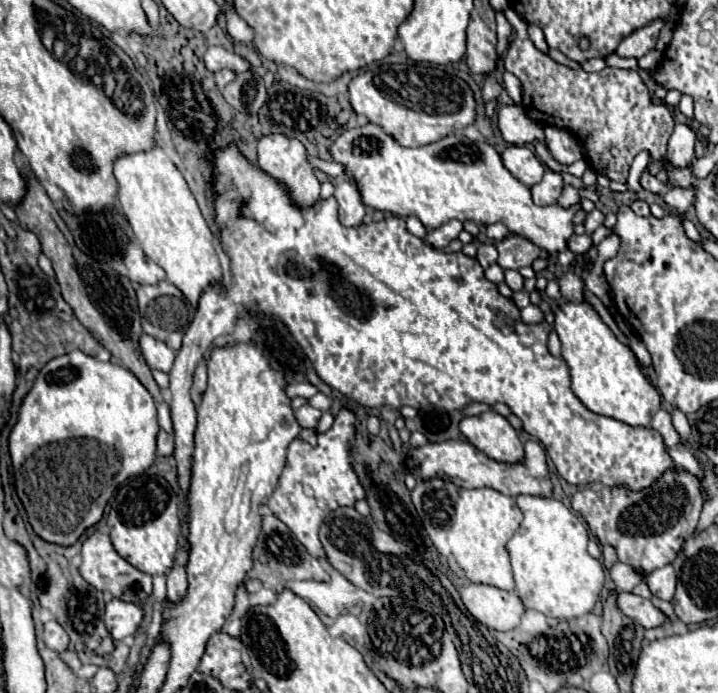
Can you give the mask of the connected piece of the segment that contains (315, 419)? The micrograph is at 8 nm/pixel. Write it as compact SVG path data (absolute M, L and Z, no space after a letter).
M303 405L295 411L295 419L301 425L301 429L315 429L319 423L321 411L319 409L311 409L311 405Z

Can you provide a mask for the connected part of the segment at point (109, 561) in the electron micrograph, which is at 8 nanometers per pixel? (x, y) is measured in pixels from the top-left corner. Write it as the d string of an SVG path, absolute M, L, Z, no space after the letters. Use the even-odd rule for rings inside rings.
M93 533L81 549L81 565L79 565L79 573L81 577L95 587L97 591L109 591L115 599L127 601L127 603L137 603L141 605L143 601L147 601L147 597L151 595L151 575L141 573L139 569L135 569L133 565L129 565L111 545L109 535L105 533Z

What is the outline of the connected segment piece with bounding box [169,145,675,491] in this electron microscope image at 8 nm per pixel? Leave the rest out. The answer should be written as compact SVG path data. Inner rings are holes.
M229 145L227 149L221 149L213 155L213 163L215 163L215 191L217 191L217 199L215 199L215 211L217 211L217 225L221 227L221 245L223 251L229 255L231 259L231 279L233 279L233 287L231 289L223 289L223 287L211 287L203 293L201 301L199 301L199 309L193 317L193 323L189 325L185 337L183 337L183 347L177 353L175 365L169 373L171 377L171 393L173 393L173 401L171 401L171 419L173 419L173 429L175 429L175 459L177 459L177 467L179 467L179 483L183 487L183 491L187 491L189 487L189 465L191 465L191 453L193 453L193 431L195 431L195 423L197 423L197 415L195 415L195 405L189 397L189 389L191 389L191 379L193 379L193 371L197 367L197 363L205 357L205 351L209 345L215 343L215 339L227 335L233 331L235 327L235 319L243 309L255 309L261 313L271 313L271 317L281 319L287 329L291 329L293 337L299 341L299 345L303 347L303 351L307 353L307 357L311 359L317 375L335 391L343 393L347 399L363 405L363 407L381 407L381 405L389 405L393 409L399 407L415 407L415 409L425 409L427 405L433 405L437 409L463 409L467 403L471 401L479 401L479 403L505 403L521 421L523 421L523 429L531 435L537 437L549 459L555 463L557 473L571 485L579 485L579 483L605 483L609 487L613 485L627 485L627 489L645 489L647 485L651 485L655 481L655 477L659 477L659 473L673 469L673 459L667 455L667 449L663 445L663 439L657 431L653 429L635 429L627 423L621 423L617 419L611 417L603 417L597 413L591 413L571 391L571 381L569 381L569 369L565 365L565 361L561 357L553 357L547 351L547 335L551 331L549 323L535 323L535 325L525 325L519 317L519 309L515 307L515 303L511 299L505 299L503 295L499 295L495 283L487 281L483 275L483 267L479 265L479 261L475 257L467 257L465 253L445 253L441 249L433 249L429 247L423 239L413 237L407 229L405 229L405 221L401 217L395 215L385 215L383 221L379 223L371 223L371 225L359 225L359 227L343 227L337 219L337 201L333 197L329 197L327 201L317 201L311 209L299 209L295 205L291 205L283 185L279 185L275 179L267 177L267 173L255 169L241 153L235 145ZM241 197L243 207L239 209L237 215L237 203Z

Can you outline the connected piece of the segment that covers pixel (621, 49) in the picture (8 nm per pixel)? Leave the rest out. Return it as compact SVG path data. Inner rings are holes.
M657 19L637 31L633 31L629 37L625 37L619 47L617 47L617 55L619 57L635 57L635 59L641 59L643 55L647 55L653 47L655 47L655 41L657 41L657 35L663 27L663 21Z

